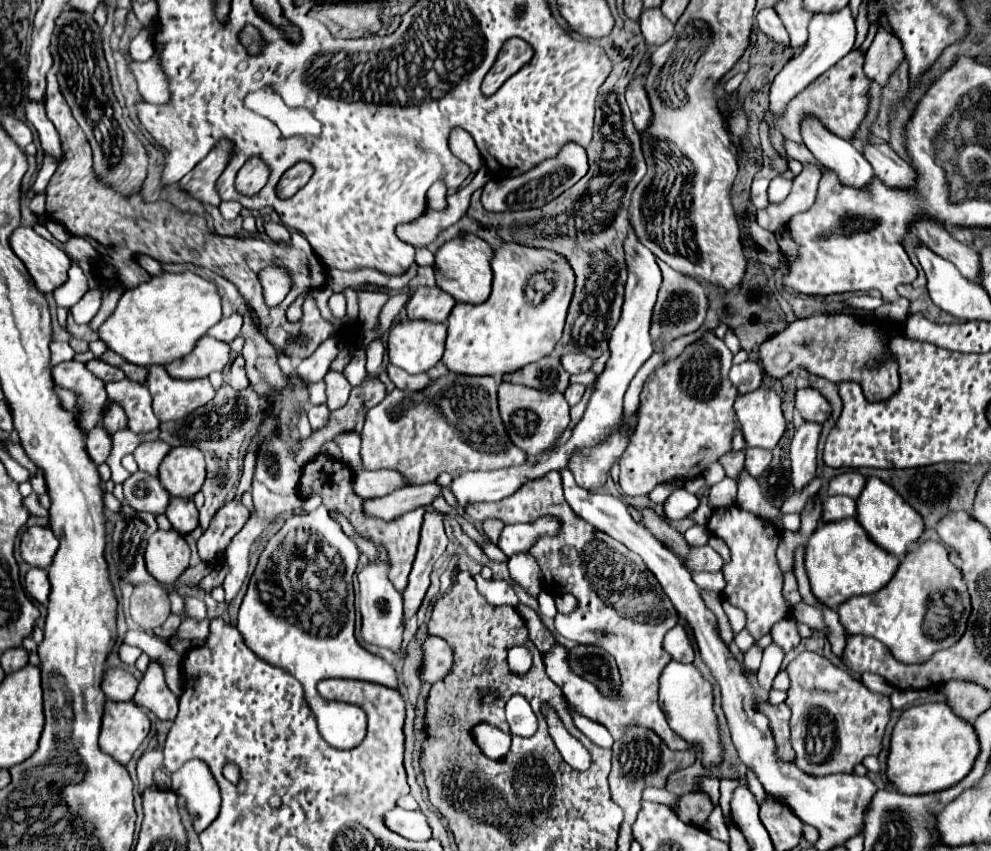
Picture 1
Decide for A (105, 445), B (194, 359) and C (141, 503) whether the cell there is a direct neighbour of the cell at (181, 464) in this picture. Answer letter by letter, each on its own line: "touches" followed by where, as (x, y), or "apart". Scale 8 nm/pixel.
A: apart
B: apart
C: touches (163, 486)

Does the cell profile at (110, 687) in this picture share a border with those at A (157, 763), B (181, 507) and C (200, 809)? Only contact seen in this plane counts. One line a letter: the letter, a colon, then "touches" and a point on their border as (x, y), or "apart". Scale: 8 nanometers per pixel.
A: apart
B: apart
C: apart

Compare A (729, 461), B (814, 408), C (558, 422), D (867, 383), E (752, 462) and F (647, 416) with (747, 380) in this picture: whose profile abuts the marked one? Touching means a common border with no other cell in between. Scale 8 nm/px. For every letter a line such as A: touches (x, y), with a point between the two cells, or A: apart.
A: apart
B: apart
C: apart
D: touches (762, 366)
E: apart
F: touches (731, 381)

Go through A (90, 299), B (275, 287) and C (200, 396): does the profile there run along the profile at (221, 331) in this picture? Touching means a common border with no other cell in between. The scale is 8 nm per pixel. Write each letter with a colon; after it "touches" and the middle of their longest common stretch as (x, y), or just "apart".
A: apart
B: apart
C: apart

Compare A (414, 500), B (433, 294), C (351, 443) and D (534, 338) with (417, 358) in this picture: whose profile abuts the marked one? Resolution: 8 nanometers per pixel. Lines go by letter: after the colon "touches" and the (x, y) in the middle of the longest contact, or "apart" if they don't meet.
A: apart
B: touches (427, 320)
C: apart
D: touches (445, 341)

